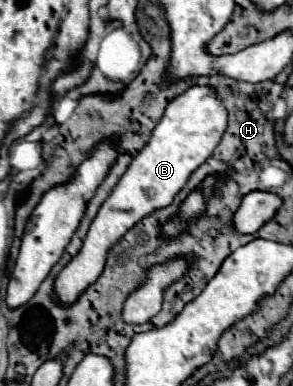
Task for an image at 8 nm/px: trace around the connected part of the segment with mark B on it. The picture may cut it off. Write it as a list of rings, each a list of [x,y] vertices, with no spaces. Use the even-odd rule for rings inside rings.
[[[194,85],[186,93],[178,95],[168,107],[160,123],[154,127],[146,147],[132,159],[126,173],[120,177],[118,185],[112,189],[108,199],[102,203],[90,231],[84,239],[82,249],[72,257],[72,261],[54,279],[54,303],[70,307],[78,301],[78,295],[86,291],[102,275],[108,251],[146,215],[156,209],[168,207],[176,193],[186,185],[188,177],[214,153],[216,145],[226,131],[228,113],[222,101],[216,97],[212,87]]]

